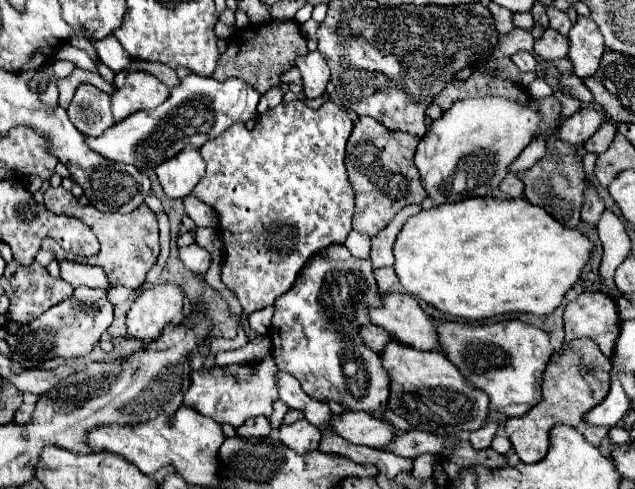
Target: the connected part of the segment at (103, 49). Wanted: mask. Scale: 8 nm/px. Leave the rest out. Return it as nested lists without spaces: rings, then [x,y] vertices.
[[[111,35],[109,39],[105,39],[105,41],[93,41],[93,45],[95,45],[97,53],[99,53],[99,59],[101,59],[109,69],[113,69],[115,73],[123,71],[123,69],[131,63],[127,51],[121,47],[121,43],[119,43],[113,35]]]

